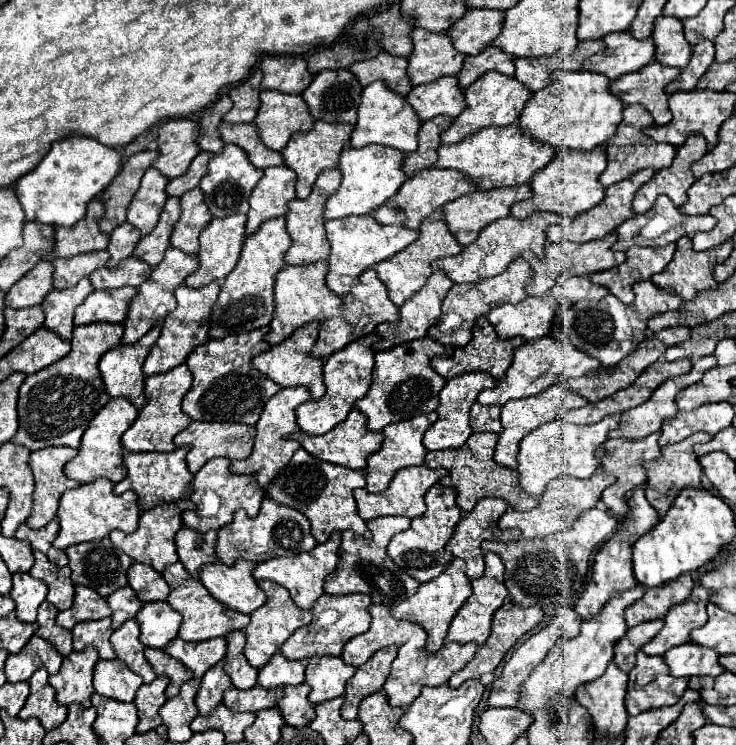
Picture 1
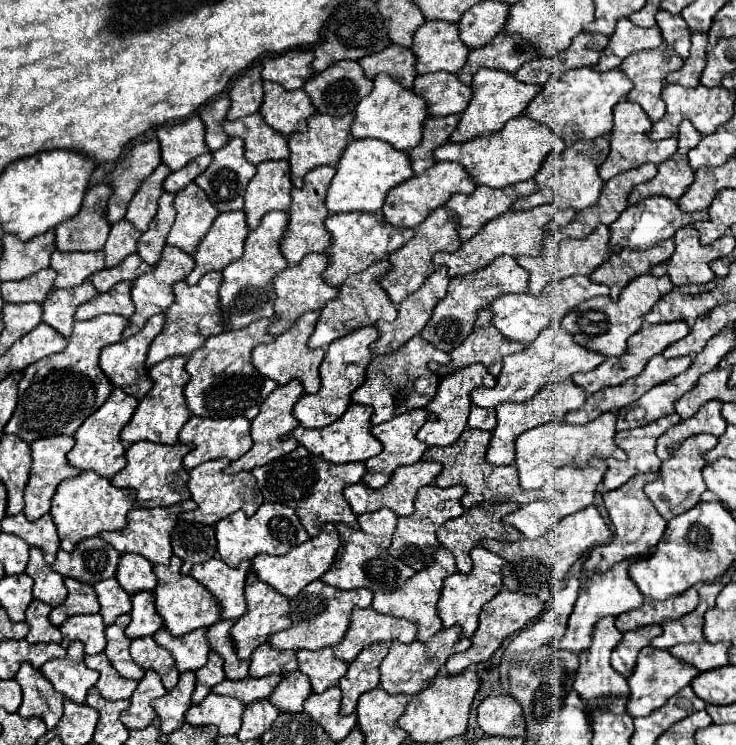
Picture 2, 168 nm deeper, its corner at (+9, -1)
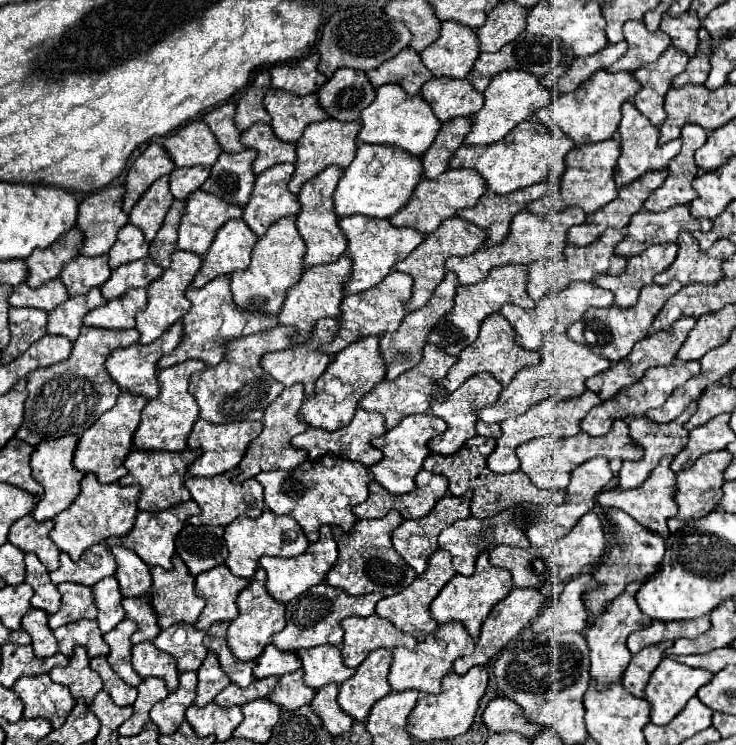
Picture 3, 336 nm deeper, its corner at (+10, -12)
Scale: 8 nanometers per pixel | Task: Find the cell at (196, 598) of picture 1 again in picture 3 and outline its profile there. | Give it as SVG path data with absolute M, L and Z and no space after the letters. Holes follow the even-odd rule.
M178 556L172 558L172 570L164 570L164 568L150 568L152 572L152 588L150 588L150 602L156 610L158 616L158 626L160 628L170 628L174 624L186 622L186 624L196 624L202 608L204 608L204 598L198 596L194 592L194 578L188 574L186 564L182 564L182 560L178 560Z

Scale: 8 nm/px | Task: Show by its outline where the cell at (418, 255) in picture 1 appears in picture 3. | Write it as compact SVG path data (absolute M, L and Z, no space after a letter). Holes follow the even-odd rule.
M452 216L452 218L444 220L444 222L438 226L436 232L424 236L422 244L420 244L418 248L414 248L414 252L412 252L408 258L396 262L396 266L394 266L398 272L408 274L408 276L412 276L412 280L414 280L412 296L410 296L410 300L408 300L408 304L406 304L406 310L408 310L408 312L418 310L418 308L422 308L422 306L430 300L434 288L436 288L436 286L440 284L440 280L444 278L444 262L446 262L446 258L450 258L450 256L468 256L468 254L476 252L476 250L480 248L480 244L484 242L484 238L486 238L486 232L482 232L478 226L474 226L472 222L462 220L462 218L458 218L458 216Z

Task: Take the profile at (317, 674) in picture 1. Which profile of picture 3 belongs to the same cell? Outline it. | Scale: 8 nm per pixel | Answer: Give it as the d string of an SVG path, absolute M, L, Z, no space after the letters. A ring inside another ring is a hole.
M316 646L298 652L302 660L304 670L304 682L318 690L326 684L342 684L350 676L354 676L354 670L344 666L340 650L336 646Z

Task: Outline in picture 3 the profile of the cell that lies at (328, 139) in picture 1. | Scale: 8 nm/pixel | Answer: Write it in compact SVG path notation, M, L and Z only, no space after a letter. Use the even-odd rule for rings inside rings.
M328 118L324 122L316 122L310 124L302 138L296 142L296 170L292 174L292 180L288 184L292 194L300 192L300 186L314 178L316 174L320 174L324 168L328 168L330 164L346 170L346 166L354 160L356 156L356 134L360 130L360 122L338 122L334 118Z

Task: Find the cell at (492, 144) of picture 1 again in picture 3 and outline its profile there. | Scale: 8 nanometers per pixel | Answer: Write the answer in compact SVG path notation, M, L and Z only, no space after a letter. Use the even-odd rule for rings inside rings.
M526 120L518 124L504 140L490 144L488 148L460 146L450 158L450 168L472 168L484 178L488 190L492 190L494 194L510 194L542 182L552 164L564 158L572 148L574 144L558 128L546 128L542 122Z

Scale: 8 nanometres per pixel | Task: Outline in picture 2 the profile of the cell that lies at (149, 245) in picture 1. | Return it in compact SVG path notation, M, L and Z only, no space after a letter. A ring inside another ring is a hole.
M163 193L159 199L159 211L153 217L153 221L149 223L149 229L141 235L139 239L139 257L149 263L149 265L157 265L157 261L161 259L161 251L165 247L165 239L169 235L169 229L175 221L175 209L173 209L173 193Z

